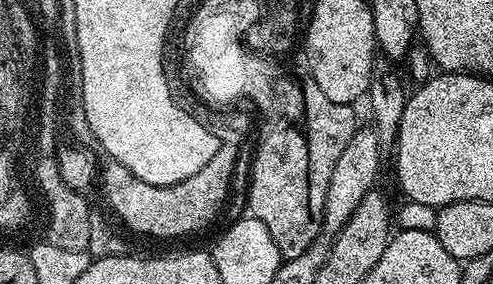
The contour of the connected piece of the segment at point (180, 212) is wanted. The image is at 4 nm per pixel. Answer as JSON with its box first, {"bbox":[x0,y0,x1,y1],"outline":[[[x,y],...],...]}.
{"bbox":[101,140,241,238],"outline":[[[223,140],[219,150],[189,180],[181,180],[172,186],[154,186],[145,184],[125,164],[107,158],[101,168],[107,172],[107,182],[101,186],[101,193],[107,197],[111,210],[135,234],[148,234],[151,238],[179,238],[182,234],[191,234],[202,226],[207,226],[215,218],[215,213],[227,202],[227,193],[231,190],[231,177],[235,174],[235,161],[239,158],[241,143],[237,140]]]}

